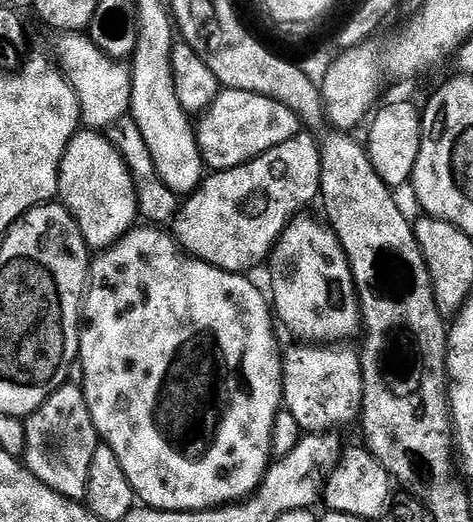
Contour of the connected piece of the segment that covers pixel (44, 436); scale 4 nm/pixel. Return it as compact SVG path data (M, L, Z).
M65 384L41 406L28 415L26 428L26 448L22 462L30 473L44 485L64 497L84 500L88 496L90 468L94 464L94 452L102 445L94 428L86 396L79 385Z

